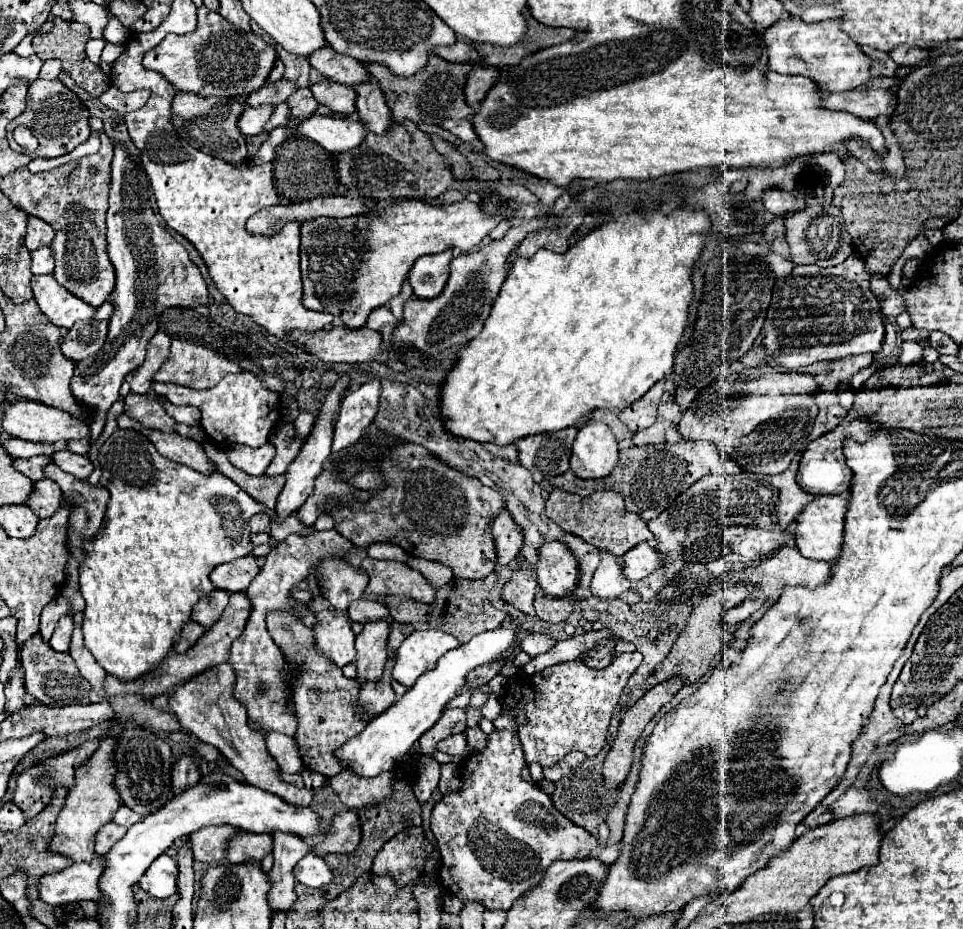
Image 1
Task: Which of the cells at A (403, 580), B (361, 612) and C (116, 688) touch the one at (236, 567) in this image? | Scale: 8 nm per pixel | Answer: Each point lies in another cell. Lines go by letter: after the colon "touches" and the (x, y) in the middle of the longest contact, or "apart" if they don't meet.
A: apart
B: apart
C: touches (237, 591)

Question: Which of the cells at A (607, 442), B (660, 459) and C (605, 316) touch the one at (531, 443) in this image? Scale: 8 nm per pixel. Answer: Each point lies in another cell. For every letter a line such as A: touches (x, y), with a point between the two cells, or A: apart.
A: touches (571, 449)
B: touches (559, 473)
C: touches (545, 432)

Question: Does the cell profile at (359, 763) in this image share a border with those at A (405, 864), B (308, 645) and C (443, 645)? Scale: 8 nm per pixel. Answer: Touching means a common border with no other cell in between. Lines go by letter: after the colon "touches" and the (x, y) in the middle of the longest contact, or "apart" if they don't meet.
A: apart
B: touches (347, 741)
C: touches (434, 666)

